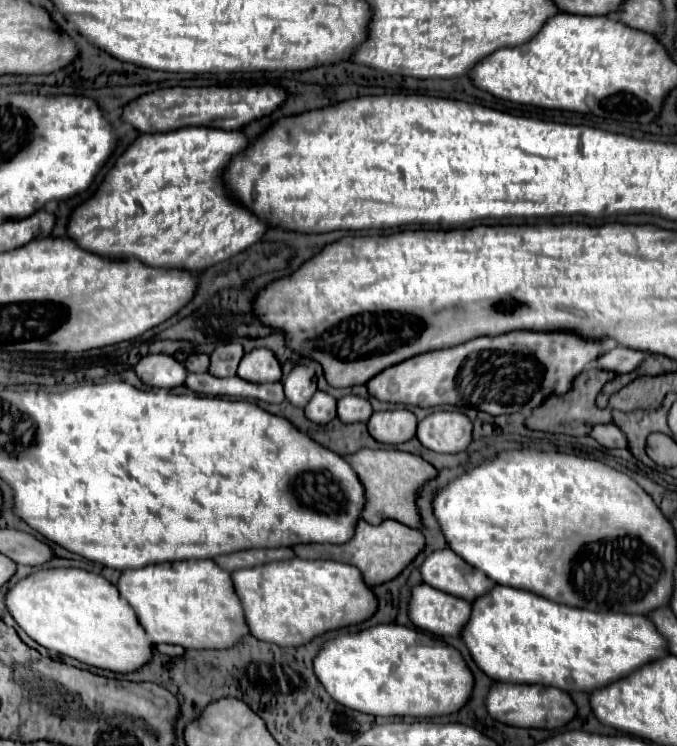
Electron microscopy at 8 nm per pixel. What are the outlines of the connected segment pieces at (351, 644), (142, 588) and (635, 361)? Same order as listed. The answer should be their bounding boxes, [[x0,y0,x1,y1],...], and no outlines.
[[313,624,473,718],[117,560,249,650],[597,346,645,372]]

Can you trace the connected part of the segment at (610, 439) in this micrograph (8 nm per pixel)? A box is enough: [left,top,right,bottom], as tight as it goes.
[589,424,627,448]

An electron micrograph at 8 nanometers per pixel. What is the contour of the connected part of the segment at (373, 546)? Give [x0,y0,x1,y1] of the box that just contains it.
[293,520,425,586]

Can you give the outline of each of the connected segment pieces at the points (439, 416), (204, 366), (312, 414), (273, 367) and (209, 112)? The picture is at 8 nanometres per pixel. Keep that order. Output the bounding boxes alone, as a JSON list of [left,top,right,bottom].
[[417,410,473,454],[185,354,209,374],[305,392,337,424],[237,350,281,382],[121,86,285,134]]

